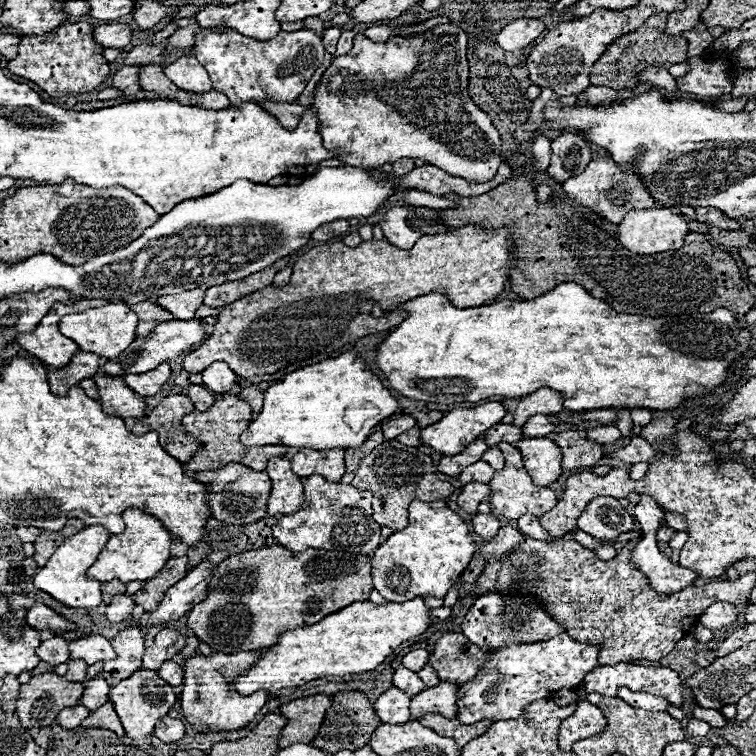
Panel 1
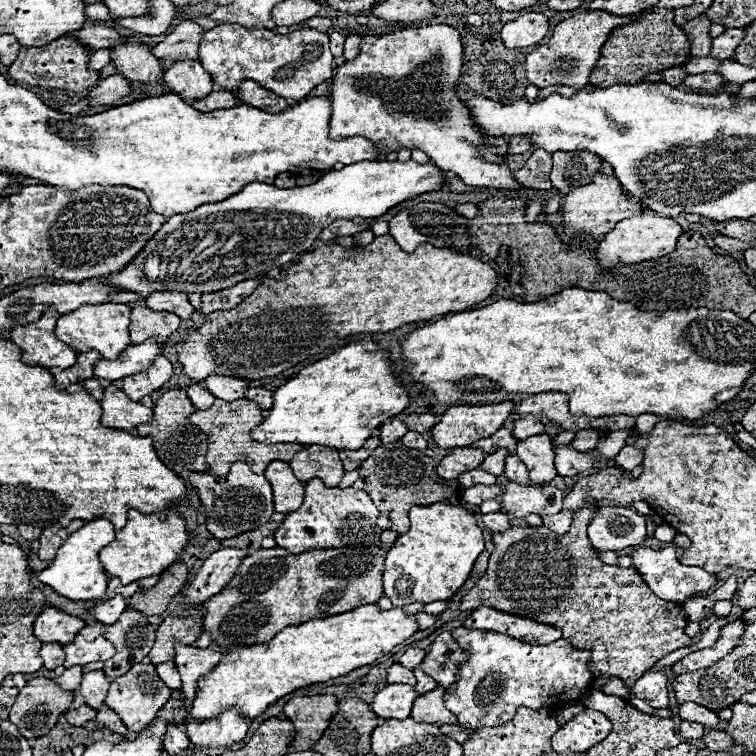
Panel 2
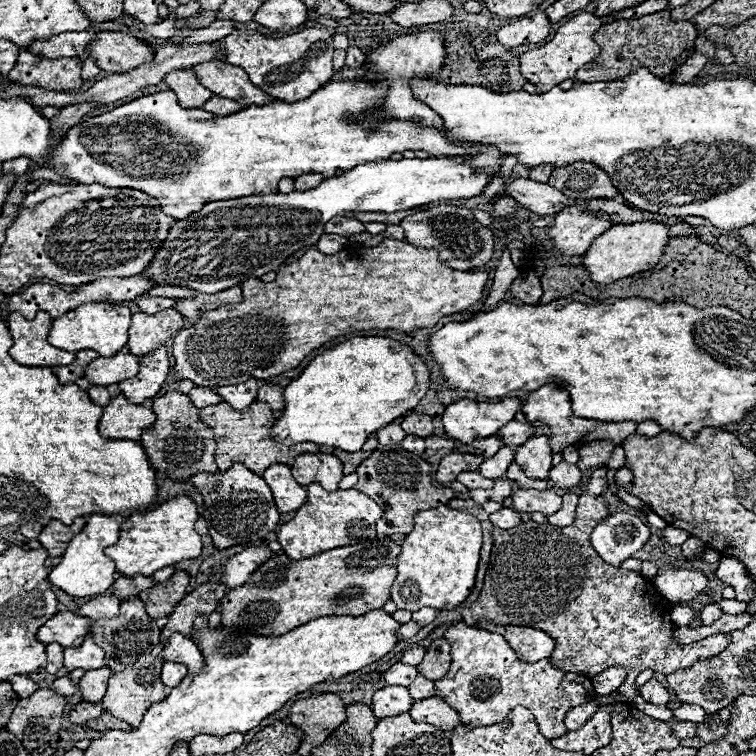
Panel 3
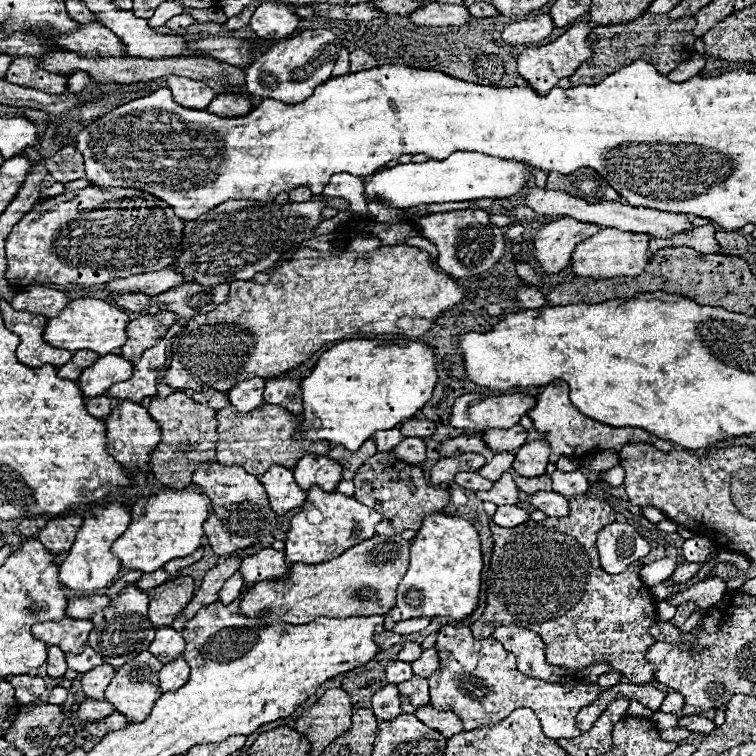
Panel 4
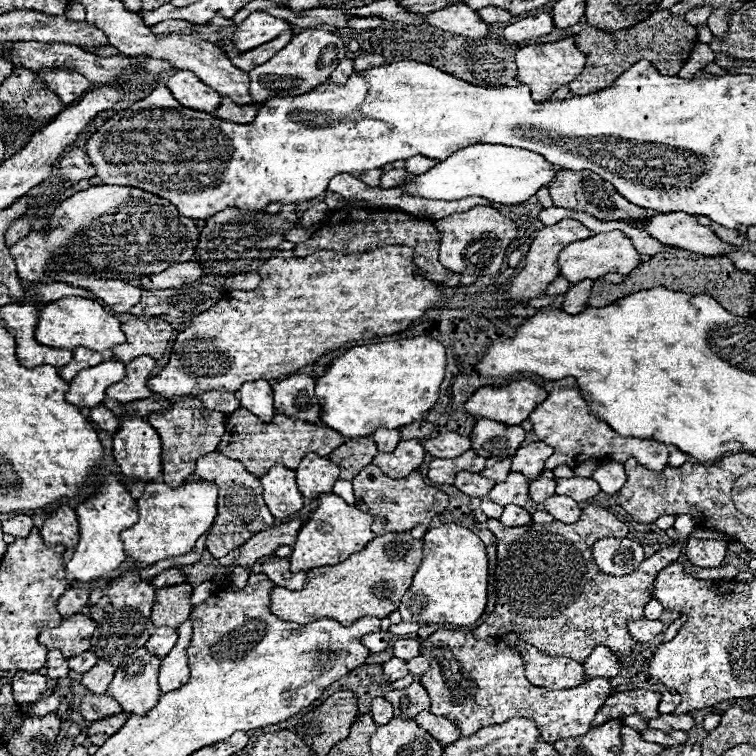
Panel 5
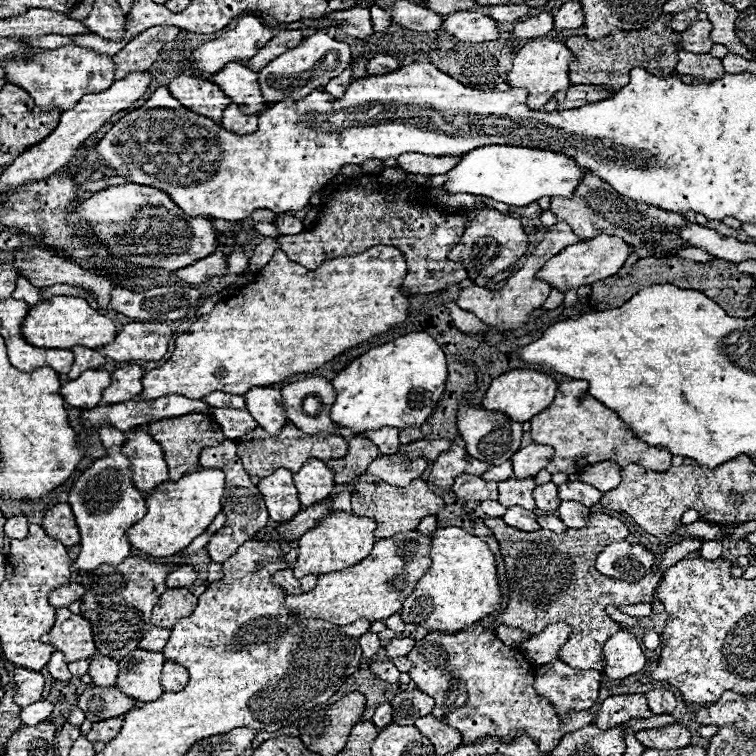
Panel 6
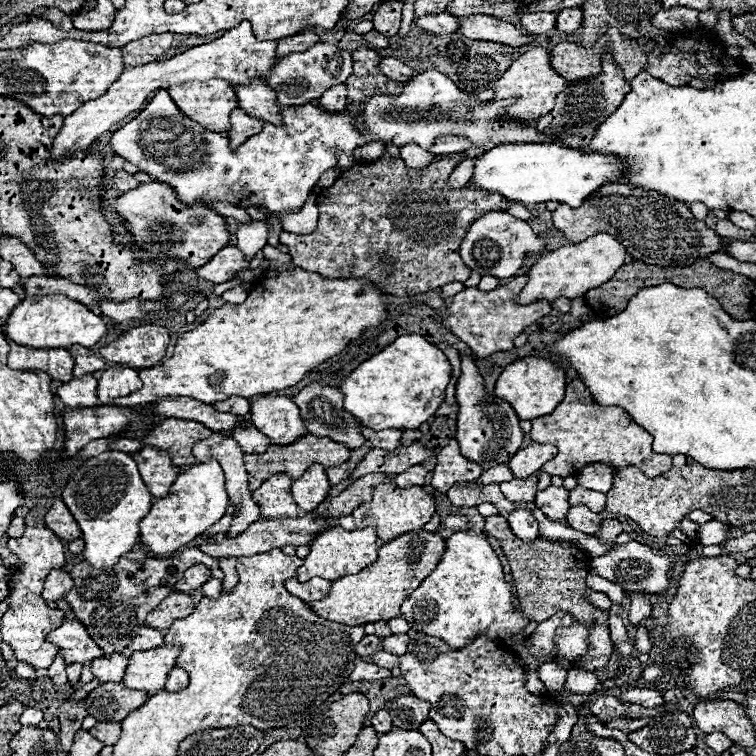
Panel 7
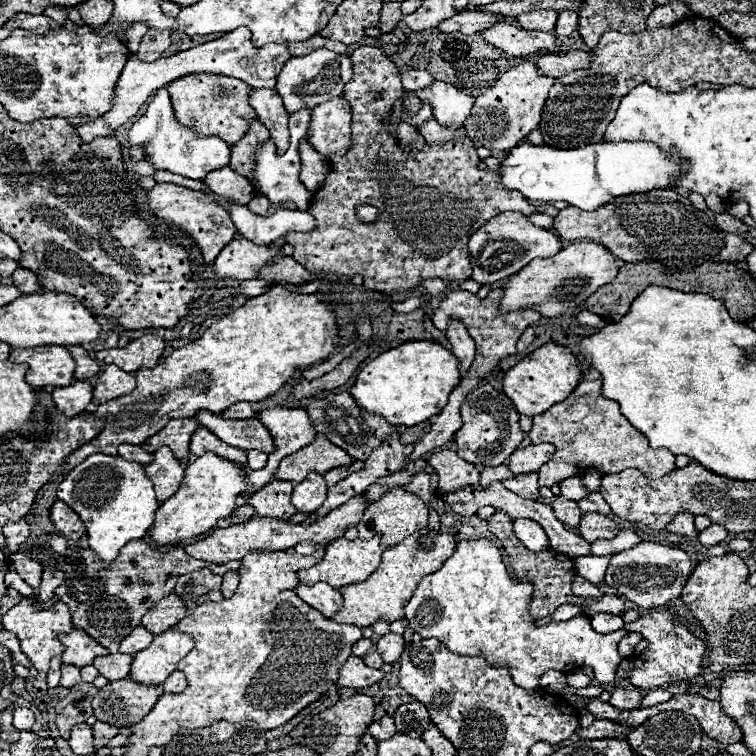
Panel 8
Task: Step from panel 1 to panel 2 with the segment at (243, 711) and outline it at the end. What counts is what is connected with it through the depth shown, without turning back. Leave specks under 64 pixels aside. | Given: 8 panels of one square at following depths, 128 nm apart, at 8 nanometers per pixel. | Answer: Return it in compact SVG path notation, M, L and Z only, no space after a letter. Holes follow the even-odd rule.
M176 644L174 648L176 648L174 664L182 676L182 690L186 696L186 704L190 704L190 700L194 700L196 694L198 678L210 672L210 668L214 668L222 660L222 654L210 648L194 648L188 644ZM234 708L220 714L216 720L210 722L196 722L188 720L186 734L192 744L202 748L222 748L232 746L240 740L244 740L248 732L248 720L238 716Z

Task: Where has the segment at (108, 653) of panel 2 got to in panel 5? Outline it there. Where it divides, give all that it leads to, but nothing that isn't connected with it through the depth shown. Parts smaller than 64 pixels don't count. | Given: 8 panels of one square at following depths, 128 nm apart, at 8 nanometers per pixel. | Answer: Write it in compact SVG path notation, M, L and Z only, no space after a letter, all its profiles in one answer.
M84 652L84 654L80 654L80 656L68 658L68 666L70 666L70 670L74 670L74 672L78 672L78 674L88 672L96 662L98 662L98 658L96 658L92 652Z

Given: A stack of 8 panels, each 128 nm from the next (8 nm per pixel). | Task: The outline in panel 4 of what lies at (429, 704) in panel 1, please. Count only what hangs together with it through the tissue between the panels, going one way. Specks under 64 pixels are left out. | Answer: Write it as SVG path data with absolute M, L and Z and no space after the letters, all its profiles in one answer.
M420 706L416 712L418 720L422 720L428 728L434 728L436 732L442 732L442 736L450 738L458 732L462 732L462 722L458 720L458 716L454 712L440 712L432 706Z

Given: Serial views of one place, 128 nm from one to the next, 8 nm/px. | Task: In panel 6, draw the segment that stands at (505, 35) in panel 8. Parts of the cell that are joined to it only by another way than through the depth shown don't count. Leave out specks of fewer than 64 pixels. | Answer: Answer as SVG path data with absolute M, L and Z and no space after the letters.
M460 10L444 18L444 30L462 42L486 42L500 36L498 24L480 12Z

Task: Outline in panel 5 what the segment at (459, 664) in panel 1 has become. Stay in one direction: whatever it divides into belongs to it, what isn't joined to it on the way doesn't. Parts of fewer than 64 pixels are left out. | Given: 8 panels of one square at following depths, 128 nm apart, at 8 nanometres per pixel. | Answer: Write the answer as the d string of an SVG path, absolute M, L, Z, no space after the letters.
M416 656L416 658L408 660L406 664L408 664L408 672L414 676L422 676L428 670L428 662L424 660L424 656Z

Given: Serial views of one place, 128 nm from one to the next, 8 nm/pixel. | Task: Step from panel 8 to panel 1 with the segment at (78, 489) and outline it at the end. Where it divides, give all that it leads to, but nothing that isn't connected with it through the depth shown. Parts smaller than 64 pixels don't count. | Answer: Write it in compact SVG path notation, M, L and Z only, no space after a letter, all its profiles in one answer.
M92 524L82 528L78 534L70 536L64 544L58 546L58 550L52 554L52 558L48 560L46 566L42 566L36 576L34 576L34 586L42 592L48 592L52 598L56 598L58 602L70 606L70 608L96 608L102 604L102 594L100 594L100 582L98 580L90 580L86 576L90 564L94 564L94 560L98 558L98 554L102 552L102 548L106 546L110 538L110 532L100 526L100 524Z

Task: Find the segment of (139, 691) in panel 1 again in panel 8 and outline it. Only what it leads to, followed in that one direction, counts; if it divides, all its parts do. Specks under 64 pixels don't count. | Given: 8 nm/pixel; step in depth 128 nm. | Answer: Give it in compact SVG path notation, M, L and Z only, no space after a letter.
M170 628L158 634L150 648L134 654L130 678L140 684L162 684L178 668L178 660L182 660L190 648L194 648L192 638L186 636L186 632Z

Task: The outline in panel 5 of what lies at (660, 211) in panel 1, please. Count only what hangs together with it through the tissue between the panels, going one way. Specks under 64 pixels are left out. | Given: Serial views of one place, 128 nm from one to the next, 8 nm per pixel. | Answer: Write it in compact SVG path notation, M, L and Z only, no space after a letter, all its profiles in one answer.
M612 230L606 234L596 234L596 236L586 238L586 240L572 242L558 256L560 276L564 276L572 286L582 282L582 280L598 280L610 272L630 274L638 264L640 264L640 258L632 246L632 240L626 238L620 230Z

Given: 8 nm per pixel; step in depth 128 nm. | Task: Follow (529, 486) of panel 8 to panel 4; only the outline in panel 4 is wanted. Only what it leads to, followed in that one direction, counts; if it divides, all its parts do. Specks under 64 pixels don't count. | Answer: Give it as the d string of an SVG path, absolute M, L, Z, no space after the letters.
M506 472L498 482L494 482L494 488L488 492L476 492L478 498L486 500L486 502L494 502L496 506L512 506L518 504L520 500L520 490L514 484L514 474Z

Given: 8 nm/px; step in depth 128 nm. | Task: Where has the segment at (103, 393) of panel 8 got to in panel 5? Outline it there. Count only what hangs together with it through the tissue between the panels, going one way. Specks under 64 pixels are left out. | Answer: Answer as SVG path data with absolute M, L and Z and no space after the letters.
M138 356L126 364L126 378L118 384L112 384L106 390L106 396L118 400L120 404L150 398L152 392L146 388L146 380L150 378L152 370L156 368L156 360L150 356Z

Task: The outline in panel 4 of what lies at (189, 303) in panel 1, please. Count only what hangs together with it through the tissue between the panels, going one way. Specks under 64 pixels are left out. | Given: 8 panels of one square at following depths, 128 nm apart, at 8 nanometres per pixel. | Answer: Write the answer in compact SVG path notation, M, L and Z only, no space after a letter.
M128 292L128 294L112 294L112 300L114 300L122 310L144 312L146 306L148 306L148 302L150 302L150 296Z

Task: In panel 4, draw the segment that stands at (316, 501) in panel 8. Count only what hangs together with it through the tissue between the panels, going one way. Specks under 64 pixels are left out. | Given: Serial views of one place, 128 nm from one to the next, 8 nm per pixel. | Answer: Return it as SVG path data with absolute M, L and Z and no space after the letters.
M306 454L294 466L294 478L302 490L318 486L326 492L334 492L342 480L342 466L326 456Z

